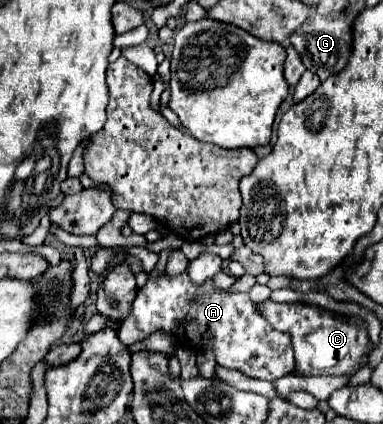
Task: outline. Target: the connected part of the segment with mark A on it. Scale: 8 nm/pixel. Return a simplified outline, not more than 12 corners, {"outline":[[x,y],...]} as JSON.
{"outline":[[189,275],[149,279],[125,345],[163,329],[219,365],[277,381],[295,371],[289,333],[247,293]]}

